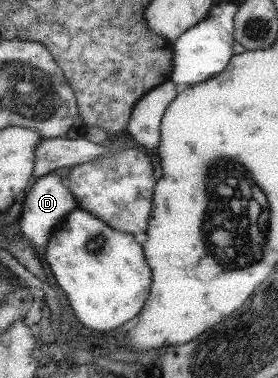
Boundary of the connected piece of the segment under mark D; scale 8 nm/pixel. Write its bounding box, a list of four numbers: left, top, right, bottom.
[16,175,76,253]

